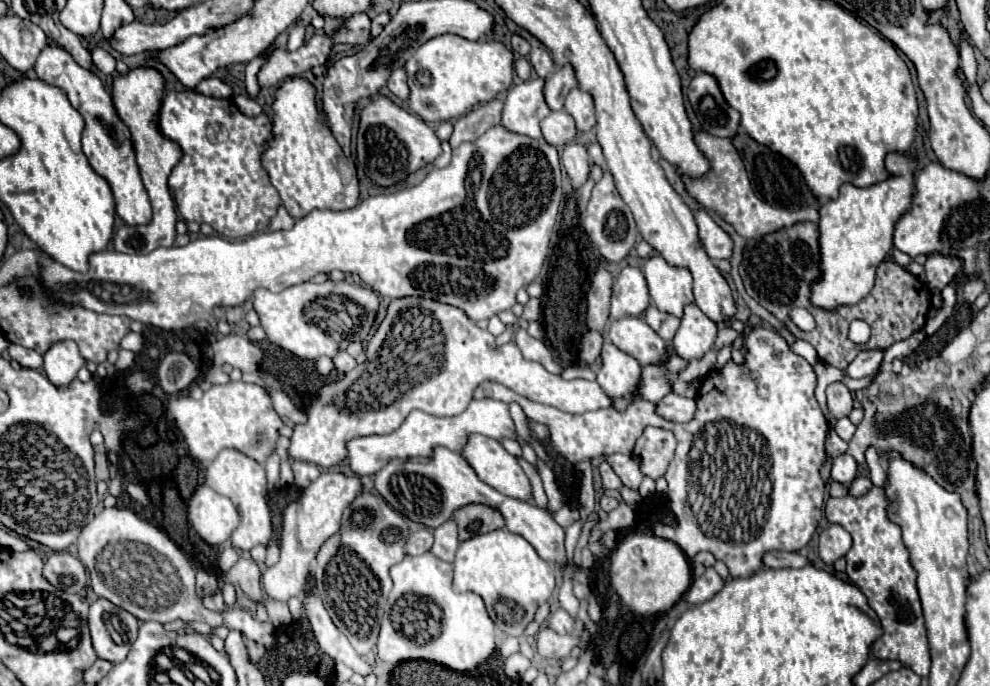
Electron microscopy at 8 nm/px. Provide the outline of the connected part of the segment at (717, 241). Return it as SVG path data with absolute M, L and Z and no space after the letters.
M703 208L695 210L693 214L695 214L695 222L699 226L699 240L705 246L705 252L709 254L709 258L713 258L713 260L729 258L731 250L733 250L733 242L731 242L729 234L725 230L721 230Z

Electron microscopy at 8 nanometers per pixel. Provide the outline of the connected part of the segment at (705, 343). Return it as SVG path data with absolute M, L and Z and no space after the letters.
M687 304L681 326L673 338L677 354L681 354L685 360L701 358L713 348L715 338L717 324L709 316L705 316L697 304Z

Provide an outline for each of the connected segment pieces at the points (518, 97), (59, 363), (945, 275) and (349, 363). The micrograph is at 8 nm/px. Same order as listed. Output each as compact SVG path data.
M535 78L509 88L501 126L515 134L541 138L539 116L543 118L545 114L549 114L549 108L543 100L543 80Z
M73 340L55 342L43 354L43 370L47 378L57 386L69 384L83 364L85 360L81 358L81 354L77 354L77 344Z
M931 254L925 262L925 284L931 290L941 290L943 286L947 286L955 278L959 268L961 268L959 258L951 258L951 256L943 256L943 254Z
M341 350L341 352L333 358L333 364L335 364L335 370L337 370L339 374L347 374L349 370L355 368L355 360L353 360L345 350Z

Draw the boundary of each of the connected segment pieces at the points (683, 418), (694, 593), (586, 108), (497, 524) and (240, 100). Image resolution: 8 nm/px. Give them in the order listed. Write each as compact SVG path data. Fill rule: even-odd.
M667 394L661 402L657 402L655 412L673 422L689 422L695 414L695 400L679 394Z
M707 568L703 576L699 576L697 580L693 580L693 584L691 584L689 592L685 594L685 598L691 604L701 604L701 602L707 602L709 598L713 598L723 586L725 586L725 582L715 572L715 568Z
M573 88L565 98L565 112L569 112L573 116L579 132L589 132L591 128L595 128L593 100L587 92Z
M467 504L453 514L459 526L459 540L469 540L477 534L485 534L505 526L505 518L497 508L485 504Z
M239 94L233 98L233 102L245 116L257 116L261 112L261 106L249 94Z

